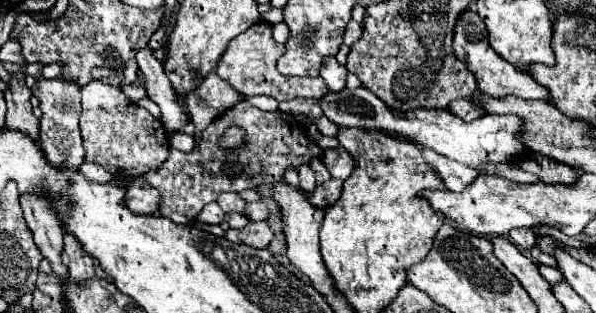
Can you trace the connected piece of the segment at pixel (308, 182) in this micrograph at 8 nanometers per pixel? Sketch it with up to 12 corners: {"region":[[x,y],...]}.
{"region":[[309,165],[299,167],[299,187],[315,189],[315,173]]}

